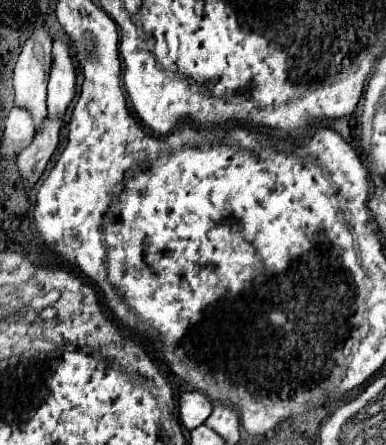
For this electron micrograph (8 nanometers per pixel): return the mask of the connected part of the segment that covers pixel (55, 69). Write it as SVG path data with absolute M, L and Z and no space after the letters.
M56 38L48 82L48 116L64 116L70 100L74 98L74 84L76 70L70 54L70 44L64 38Z

